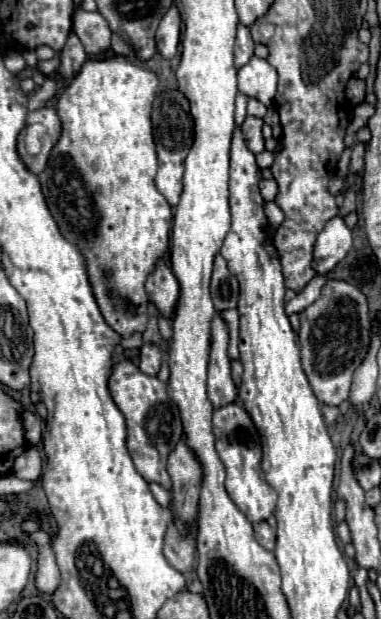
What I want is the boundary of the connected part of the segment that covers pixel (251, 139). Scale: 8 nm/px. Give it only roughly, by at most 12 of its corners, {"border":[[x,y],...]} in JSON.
{"border":[[247,117],[241,125],[251,153],[259,155],[263,147],[263,119]]}

